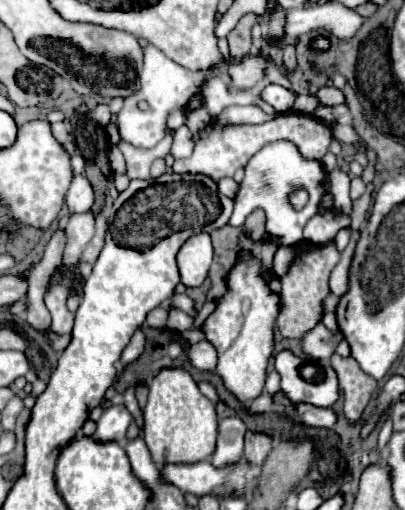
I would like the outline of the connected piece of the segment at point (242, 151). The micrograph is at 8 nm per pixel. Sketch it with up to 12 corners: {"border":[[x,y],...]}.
{"border":[[306,113],[212,127],[174,173],[232,177],[274,141],[322,159],[332,129]]}

